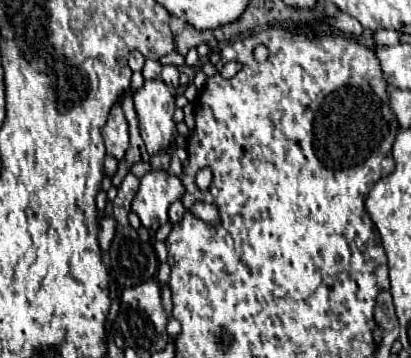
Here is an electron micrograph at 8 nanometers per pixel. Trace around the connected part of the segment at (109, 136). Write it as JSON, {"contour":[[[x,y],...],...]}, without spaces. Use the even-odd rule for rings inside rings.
{"contour":[[[118,103],[110,109],[108,121],[102,129],[102,137],[104,137],[106,153],[114,155],[120,161],[130,145],[130,139],[128,139],[128,121],[126,121],[124,111]]]}

